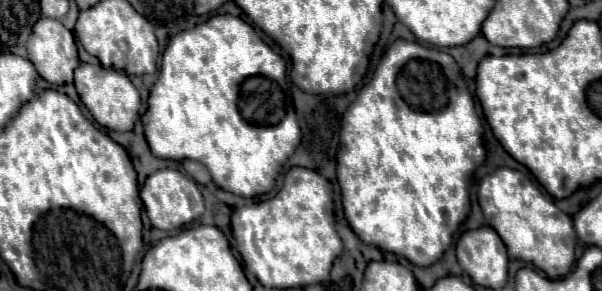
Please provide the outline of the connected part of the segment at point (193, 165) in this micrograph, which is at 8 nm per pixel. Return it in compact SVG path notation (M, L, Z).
M183 161L183 167L199 185L207 185L207 187L211 185L211 175L209 175L205 165L201 165L197 161Z

